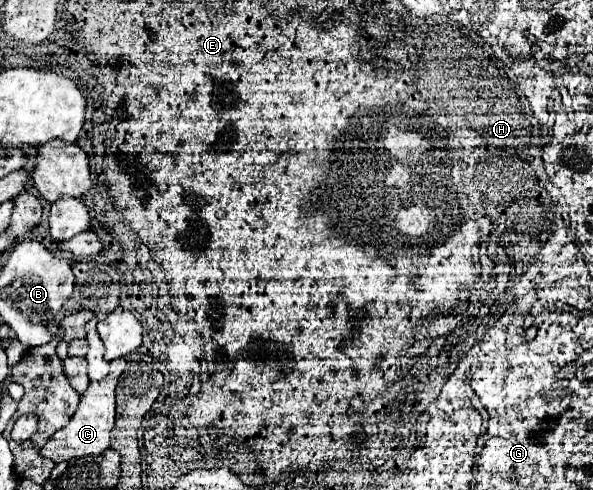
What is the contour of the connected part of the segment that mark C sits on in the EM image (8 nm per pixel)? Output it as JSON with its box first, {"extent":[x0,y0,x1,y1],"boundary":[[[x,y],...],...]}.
{"extent":[43,357,127,461],"boundary":[[[119,357],[115,361],[111,361],[111,371],[103,381],[91,381],[87,391],[81,395],[81,403],[75,411],[75,415],[71,417],[71,421],[67,423],[67,427],[59,429],[43,447],[45,457],[59,461],[69,461],[75,457],[87,457],[87,455],[101,455],[107,447],[109,447],[109,433],[113,429],[115,423],[115,387],[117,381],[125,369],[127,361],[125,357]]]}

